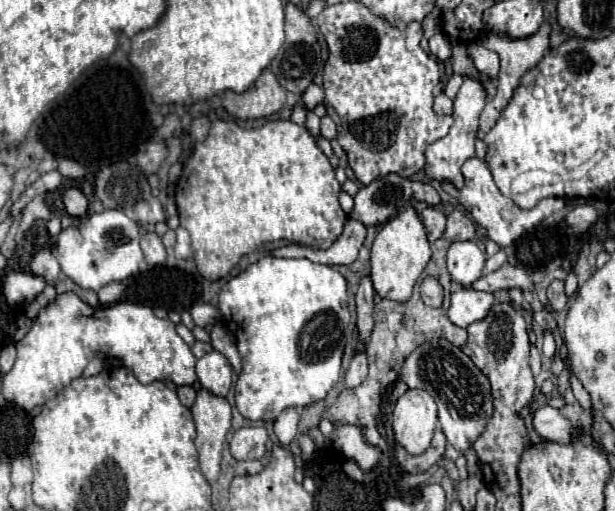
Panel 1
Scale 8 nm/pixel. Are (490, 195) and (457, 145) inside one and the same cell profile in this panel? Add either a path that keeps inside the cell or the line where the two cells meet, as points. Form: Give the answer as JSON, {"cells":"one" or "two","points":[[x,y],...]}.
{"cells":"two","points":[[441,183],[447,180],[454,185],[454,188],[462,189],[465,184],[461,171],[462,164],[465,164],[466,160],[473,158],[475,155]]}

